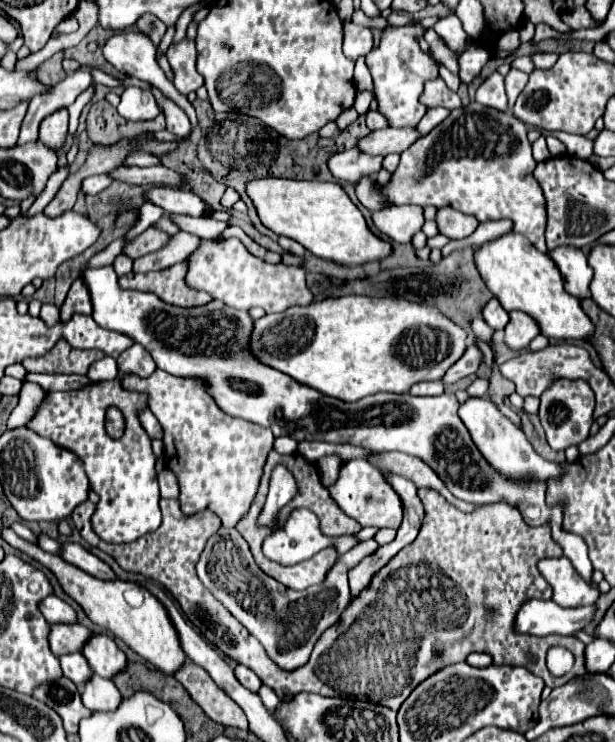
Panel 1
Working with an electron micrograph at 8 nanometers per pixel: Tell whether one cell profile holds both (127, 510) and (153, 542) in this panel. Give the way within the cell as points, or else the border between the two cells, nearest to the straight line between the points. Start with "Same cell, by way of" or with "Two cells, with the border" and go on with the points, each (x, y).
Two cells, with the border (95, 533), (106, 543), (124, 544), (131, 543), (142, 535), (156, 531), (161, 525), (161, 507), (159, 506), (161, 498)

